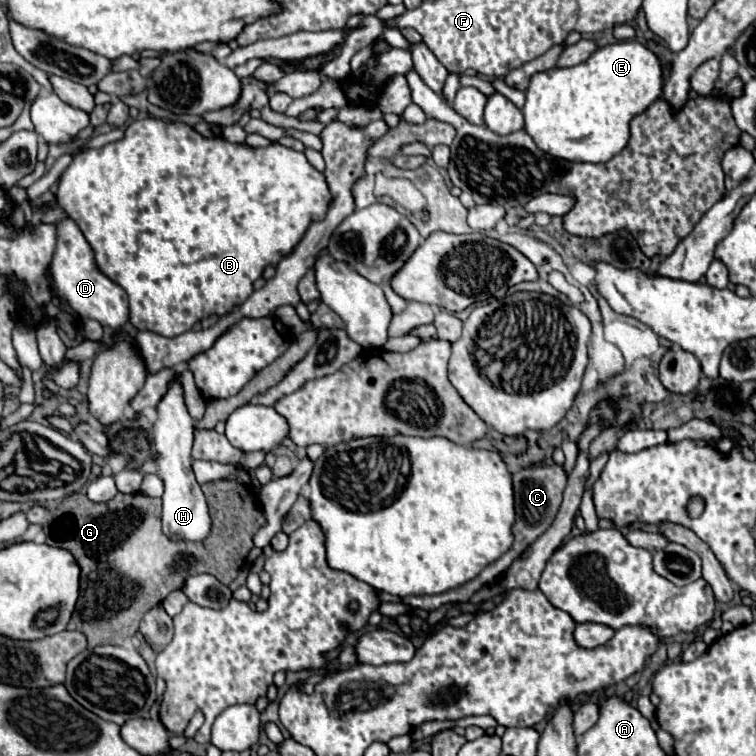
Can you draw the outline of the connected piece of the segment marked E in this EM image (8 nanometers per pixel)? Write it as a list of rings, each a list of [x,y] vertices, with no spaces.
[[[627,40],[597,48],[583,64],[573,68],[551,68],[531,78],[523,106],[525,132],[543,152],[549,152],[555,158],[571,162],[607,162],[627,146],[631,118],[649,108],[661,96],[661,86],[661,64],[657,56],[643,44]]]

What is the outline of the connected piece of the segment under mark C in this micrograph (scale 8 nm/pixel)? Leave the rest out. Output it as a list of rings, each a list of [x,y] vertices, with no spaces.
[[[551,464],[547,468],[537,468],[537,470],[521,470],[517,474],[513,474],[513,488],[515,488],[515,512],[517,512],[517,524],[513,526],[513,534],[515,534],[515,542],[511,546],[511,550],[507,550],[497,562],[489,564],[475,580],[463,584],[459,590],[449,590],[445,594],[435,594],[435,596],[407,596],[403,598],[405,604],[413,606],[413,608],[423,608],[427,612],[431,610],[437,610],[439,606],[447,604],[447,602],[467,602],[481,586],[487,586],[491,584],[497,576],[501,576],[521,554],[527,546],[531,546],[555,520],[557,516],[557,510],[563,502],[563,490],[565,490],[565,484],[567,484],[567,474],[563,468]]]

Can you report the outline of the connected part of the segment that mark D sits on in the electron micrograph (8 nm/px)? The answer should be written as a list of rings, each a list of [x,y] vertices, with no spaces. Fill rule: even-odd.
[[[71,218],[57,224],[57,250],[51,262],[51,276],[53,294],[61,302],[69,304],[81,318],[93,318],[113,330],[119,330],[129,320],[129,302],[125,290],[97,268],[95,254],[89,242]]]

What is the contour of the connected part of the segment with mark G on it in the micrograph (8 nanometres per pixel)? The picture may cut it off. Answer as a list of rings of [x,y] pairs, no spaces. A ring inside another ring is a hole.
[[[215,480],[211,484],[203,486],[203,492],[207,496],[209,514],[213,520],[211,534],[203,542],[175,542],[167,538],[161,532],[161,498],[149,498],[141,492],[135,494],[117,494],[113,500],[95,504],[91,502],[83,492],[67,496],[45,520],[43,528],[47,534],[47,544],[57,548],[67,548],[71,552],[81,568],[79,574],[79,600],[75,604],[75,612],[71,616],[71,622],[67,624],[67,630],[79,630],[87,636],[89,648],[95,648],[99,644],[111,644],[121,646],[125,638],[131,638],[137,628],[141,616],[151,610],[153,606],[161,604],[163,598],[179,590],[187,576],[193,574],[213,574],[223,584],[231,584],[239,572],[239,568],[245,564],[249,550],[253,548],[253,536],[263,524],[267,524],[261,510],[257,510],[255,494],[237,482],[229,480]]]

